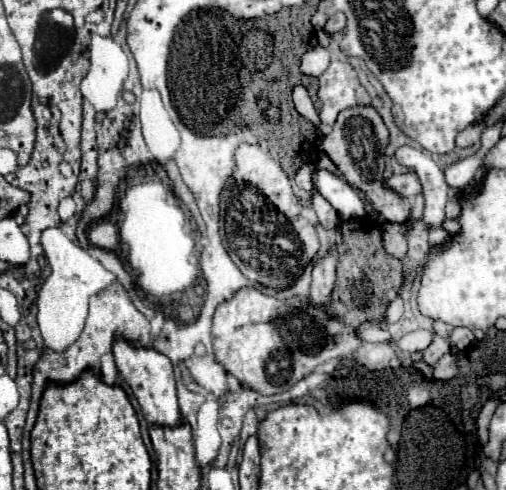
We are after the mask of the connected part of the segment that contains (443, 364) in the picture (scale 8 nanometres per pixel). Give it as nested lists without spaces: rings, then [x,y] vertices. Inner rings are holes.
[[[445,354],[435,366],[431,366],[431,372],[433,372],[433,380],[451,380],[453,376],[457,376],[455,358],[451,354]]]

